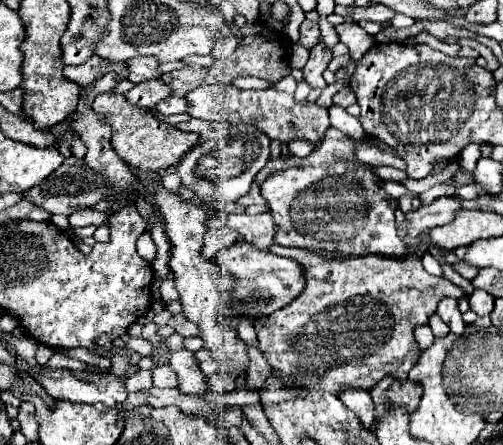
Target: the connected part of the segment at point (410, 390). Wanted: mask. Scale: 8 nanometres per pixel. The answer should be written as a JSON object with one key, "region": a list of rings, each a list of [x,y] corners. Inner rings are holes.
{"region":[[[386,376],[374,386],[374,390],[370,390],[370,394],[376,404],[376,414],[380,414],[380,398],[388,398],[388,402],[404,402],[404,408],[408,410],[408,414],[412,414],[420,404],[422,388],[410,380],[396,380]]]}

